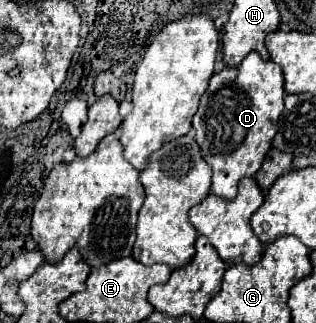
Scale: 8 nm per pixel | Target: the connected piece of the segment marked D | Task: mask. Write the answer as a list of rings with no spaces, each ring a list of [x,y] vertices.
[[[249,53],[239,67],[223,67],[211,77],[193,117],[193,129],[203,157],[213,169],[213,195],[233,199],[237,195],[237,183],[261,169],[277,133],[283,97],[281,67],[273,61],[261,61],[257,53]]]

